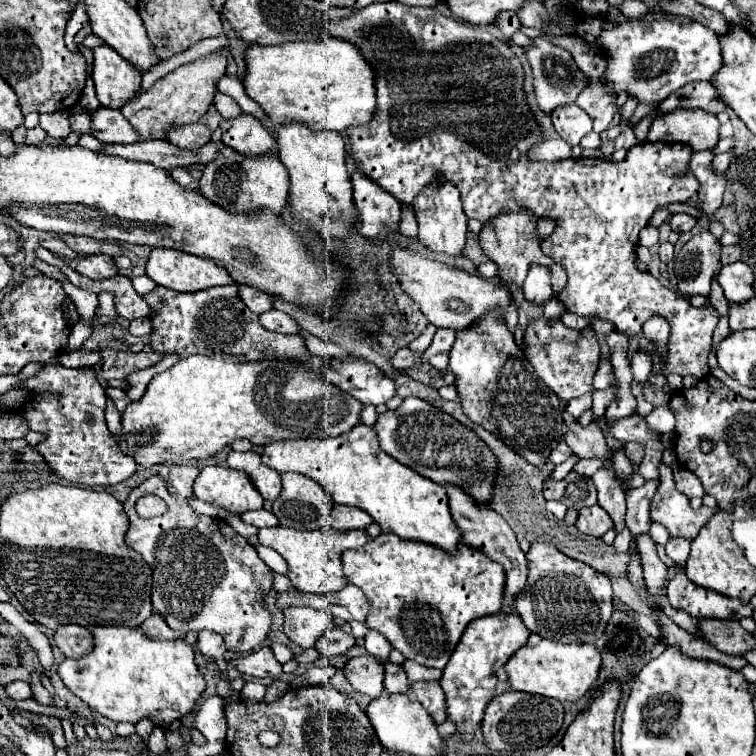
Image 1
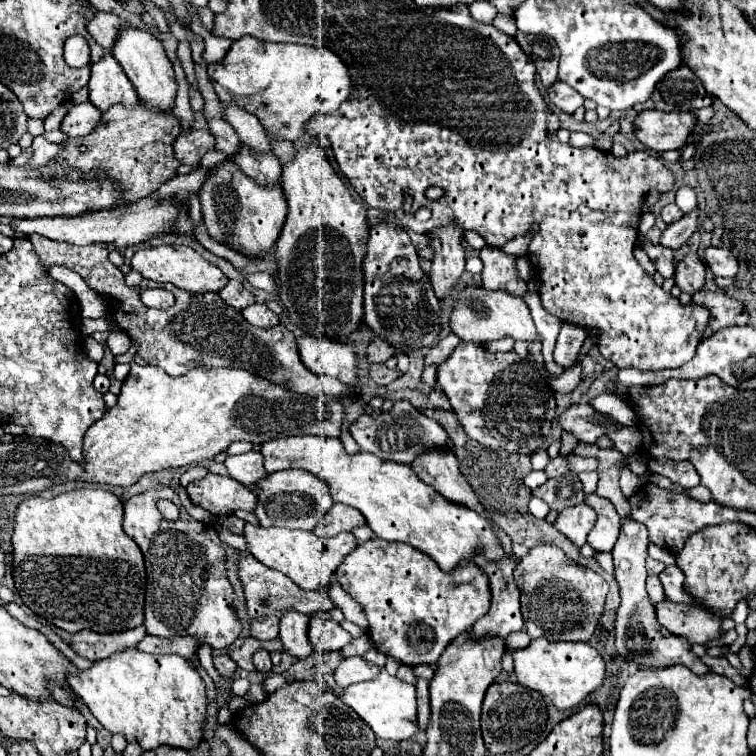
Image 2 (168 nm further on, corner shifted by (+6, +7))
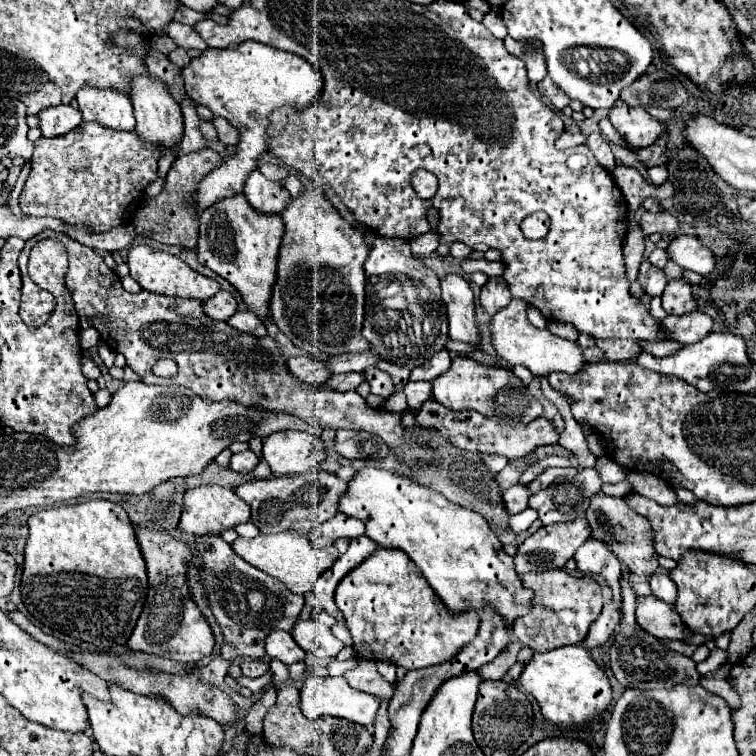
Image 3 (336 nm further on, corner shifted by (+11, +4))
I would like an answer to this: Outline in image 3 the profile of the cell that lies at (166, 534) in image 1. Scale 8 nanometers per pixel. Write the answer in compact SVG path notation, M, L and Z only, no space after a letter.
M135 524L135 534L147 564L149 594L147 594L147 606L143 608L127 646L133 652L147 652L177 662L199 662L201 658L207 658L215 648L215 636L211 632L207 618L193 602L185 578L187 566L193 560L191 546L187 542L175 540L165 530L149 530L139 524Z

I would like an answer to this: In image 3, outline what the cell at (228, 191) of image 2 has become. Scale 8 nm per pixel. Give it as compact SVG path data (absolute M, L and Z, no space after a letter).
M235 194L231 198L223 198L223 200L215 202L207 210L203 210L203 214L199 216L199 240L197 240L199 252L197 252L197 256L203 266L217 272L225 280L229 280L243 296L243 302L249 306L249 310L255 312L261 320L265 320L265 316L269 314L269 296L271 296L273 280L277 276L275 268L277 268L277 248L281 244L281 236L283 236L283 220L279 214L257 212L247 202L245 194Z

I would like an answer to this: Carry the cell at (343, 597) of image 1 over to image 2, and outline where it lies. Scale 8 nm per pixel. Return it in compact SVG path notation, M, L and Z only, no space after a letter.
M238 551L238 575L242 581L242 589L244 589L244 599L246 599L246 611L250 617L250 635L260 639L260 641L268 641L278 637L278 623L282 619L282 615L286 611L300 611L300 613L308 613L308 615L316 615L320 611L328 611L332 609L332 601L328 599L326 591L318 589L318 591L304 591L284 573L270 569L266 565L262 565L258 559L254 559L248 551Z

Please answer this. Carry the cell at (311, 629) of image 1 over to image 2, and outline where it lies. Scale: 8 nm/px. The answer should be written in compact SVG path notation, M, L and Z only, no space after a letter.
M280 621L280 641L284 651L296 659L304 659L314 651L308 641L308 627L282 627Z

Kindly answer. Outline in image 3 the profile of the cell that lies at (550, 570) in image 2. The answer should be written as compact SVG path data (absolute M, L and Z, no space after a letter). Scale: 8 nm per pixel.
M561 568L535 570L519 576L525 588L533 590L531 612L519 616L513 624L513 636L517 636L527 648L537 652L549 652L553 648L581 644L589 632L589 626L597 620L603 608L601 586L589 576L573 576Z

